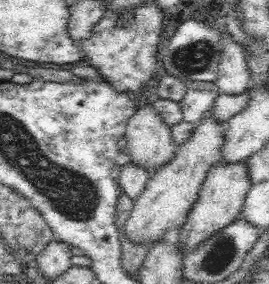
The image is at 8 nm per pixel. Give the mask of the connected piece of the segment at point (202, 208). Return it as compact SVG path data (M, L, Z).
M219 161L209 169L203 181L199 199L195 202L193 209L189 211L185 224L180 227L177 245L185 251L185 254L239 217L251 185L246 161L234 163Z

